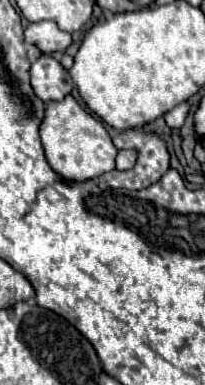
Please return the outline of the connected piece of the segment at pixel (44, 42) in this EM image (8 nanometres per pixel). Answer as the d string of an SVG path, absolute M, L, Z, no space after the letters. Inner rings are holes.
M52 21L30 23L24 31L26 41L34 43L42 53L64 53L72 45L72 35L60 31Z

